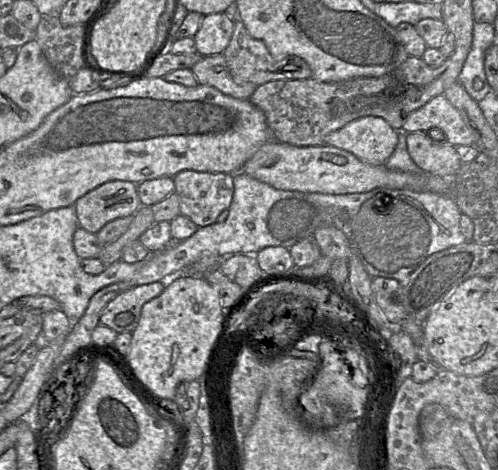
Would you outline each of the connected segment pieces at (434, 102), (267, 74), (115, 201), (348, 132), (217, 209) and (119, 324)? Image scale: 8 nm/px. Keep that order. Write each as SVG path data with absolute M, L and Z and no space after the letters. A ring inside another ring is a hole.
M444 95L432 98L421 108L412 112L405 120L402 128L405 133L419 131L429 132L440 129L443 135L435 134L430 138L435 142L447 142L453 147L479 147L479 135L462 117L461 113L449 103ZM436 137L440 139L436 140Z
M241 20L235 22L233 35L223 55L235 80L252 82L257 86L274 80L308 79L312 77L311 68L300 57L288 56L281 60L275 59L262 40L250 36Z
M121 180L105 182L75 203L79 227L93 234L115 219L133 216L140 207L137 184Z
M366 116L331 132L325 145L348 151L374 166L384 165L398 143L398 131L380 117Z
M183 170L174 177L175 192L180 198L180 214L190 218L199 228L217 222L218 216L229 209L234 195L234 174Z
M165 282L135 286L111 300L103 309L100 325L107 326L119 333L132 333L140 319L143 305L159 296Z

